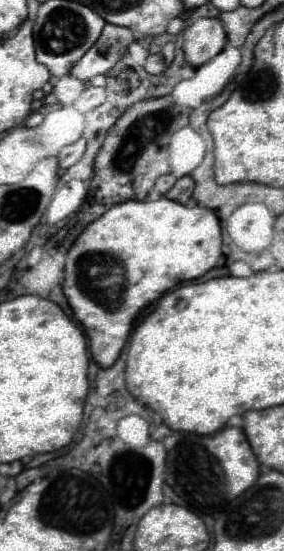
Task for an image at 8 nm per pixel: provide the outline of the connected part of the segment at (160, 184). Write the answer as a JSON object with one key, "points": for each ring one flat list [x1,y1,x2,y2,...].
{"points":[[161,175,161,177,155,181,155,191,159,191,161,195,167,193,167,191,175,185,175,181,177,181,175,175]]}

